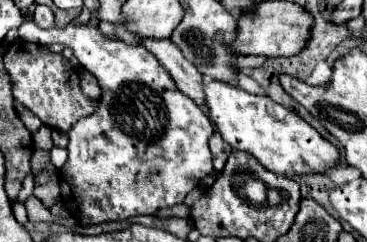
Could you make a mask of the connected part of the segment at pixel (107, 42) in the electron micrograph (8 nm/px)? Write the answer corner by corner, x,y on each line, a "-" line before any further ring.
74,18
64,28
43,32
32,20
20,26
20,38
26,42
42,45
64,44
72,48
80,66
88,70
100,84
102,96
96,112
80,118
68,132
68,162
60,170
62,202
68,212
80,224
100,224
108,220
126,220
140,214
156,214
160,208
176,206
184,202
186,194
198,186
198,182
212,172
212,154
208,150
208,140
214,134
214,126
202,108
188,96
184,96
174,80
160,68
158,60
142,46
130,46
124,40
106,38
98,30
98,20
82,24

